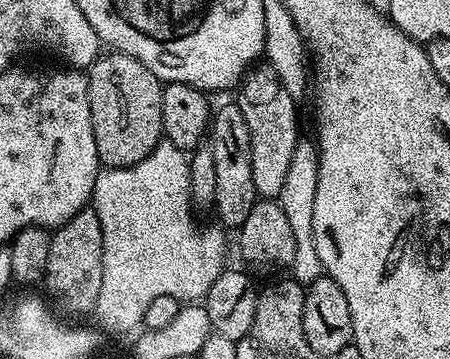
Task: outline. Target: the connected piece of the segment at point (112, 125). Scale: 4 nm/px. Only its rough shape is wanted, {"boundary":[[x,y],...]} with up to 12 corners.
{"boundary":[[140,60],[89,67],[98,161],[142,162],[163,141],[163,83]]}

